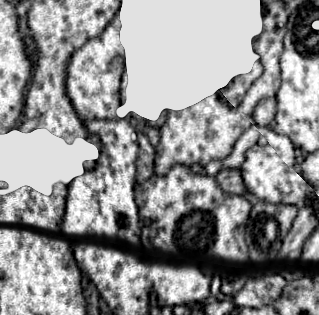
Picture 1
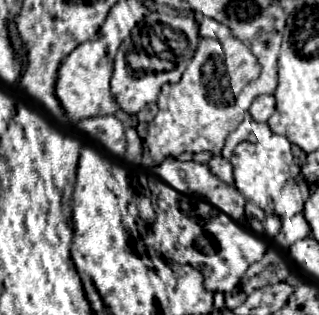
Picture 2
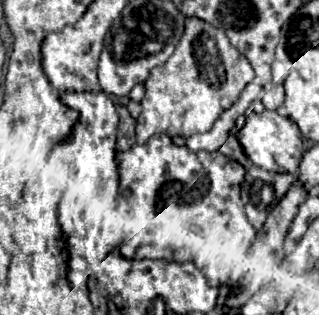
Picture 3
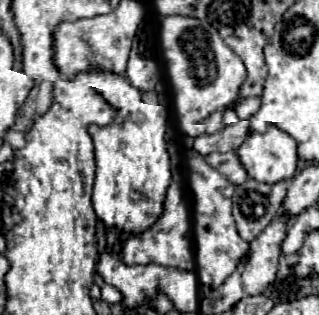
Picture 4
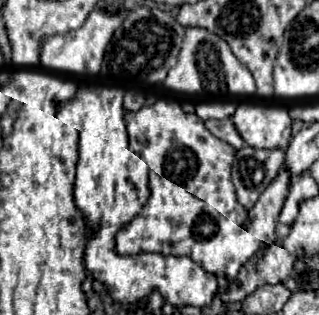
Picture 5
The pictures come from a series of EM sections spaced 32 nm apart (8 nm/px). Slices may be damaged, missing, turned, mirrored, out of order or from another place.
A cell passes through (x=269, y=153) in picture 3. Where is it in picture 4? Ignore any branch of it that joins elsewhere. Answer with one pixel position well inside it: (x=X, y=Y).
(x=271, y=157)

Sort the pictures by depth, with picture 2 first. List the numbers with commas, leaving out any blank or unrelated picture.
2, 1, 3, 5, 4

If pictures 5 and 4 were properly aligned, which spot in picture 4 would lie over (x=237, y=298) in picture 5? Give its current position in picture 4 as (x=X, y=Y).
(x=221, y=310)

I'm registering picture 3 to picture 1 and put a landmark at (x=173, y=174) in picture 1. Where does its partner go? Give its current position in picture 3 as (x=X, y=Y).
(x=153, y=144)

